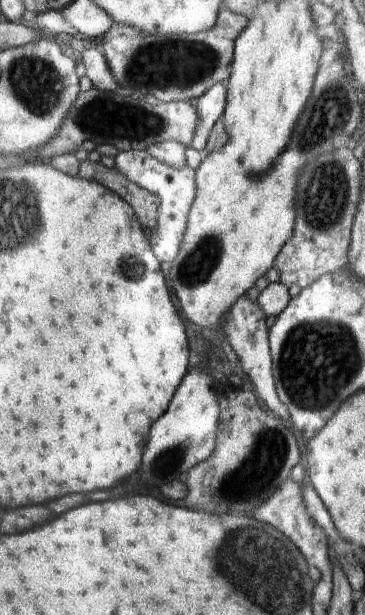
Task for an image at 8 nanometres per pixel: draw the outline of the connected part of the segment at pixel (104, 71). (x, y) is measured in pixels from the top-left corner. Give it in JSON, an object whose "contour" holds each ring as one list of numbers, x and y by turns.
{"contour":[[103,36,95,38,95,44,82,53,82,62,86,66,86,76,93,86,105,91,119,92,118,84,114,80,112,71,107,65,104,54]]}

